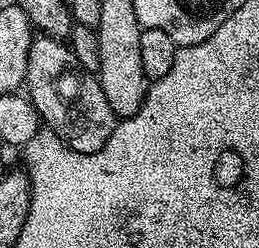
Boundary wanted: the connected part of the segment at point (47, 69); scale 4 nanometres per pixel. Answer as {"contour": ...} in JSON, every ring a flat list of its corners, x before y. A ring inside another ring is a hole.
{"contour":[[40,34,29,49,25,94,37,109,40,120,47,123,60,143,67,143,77,153,97,153,109,141,117,117,109,109,105,89,98,78,77,61,64,40]]}

